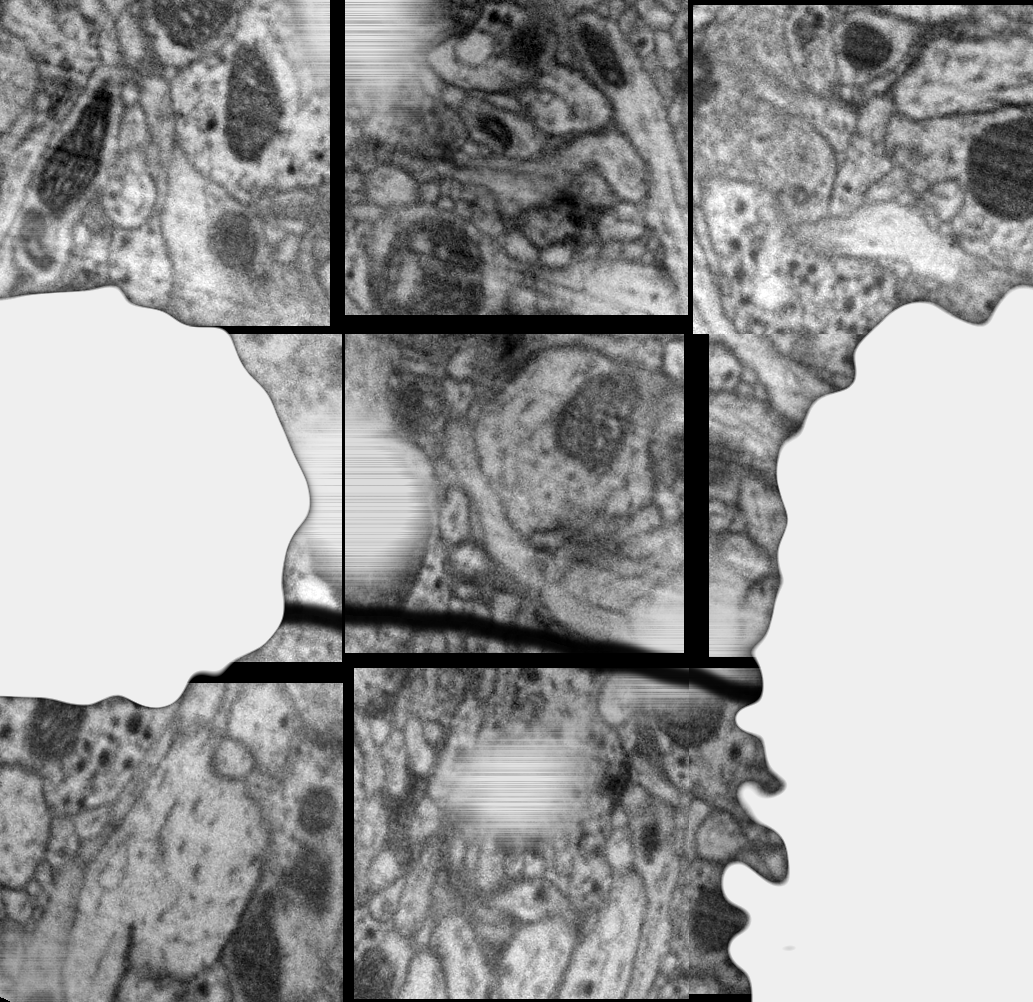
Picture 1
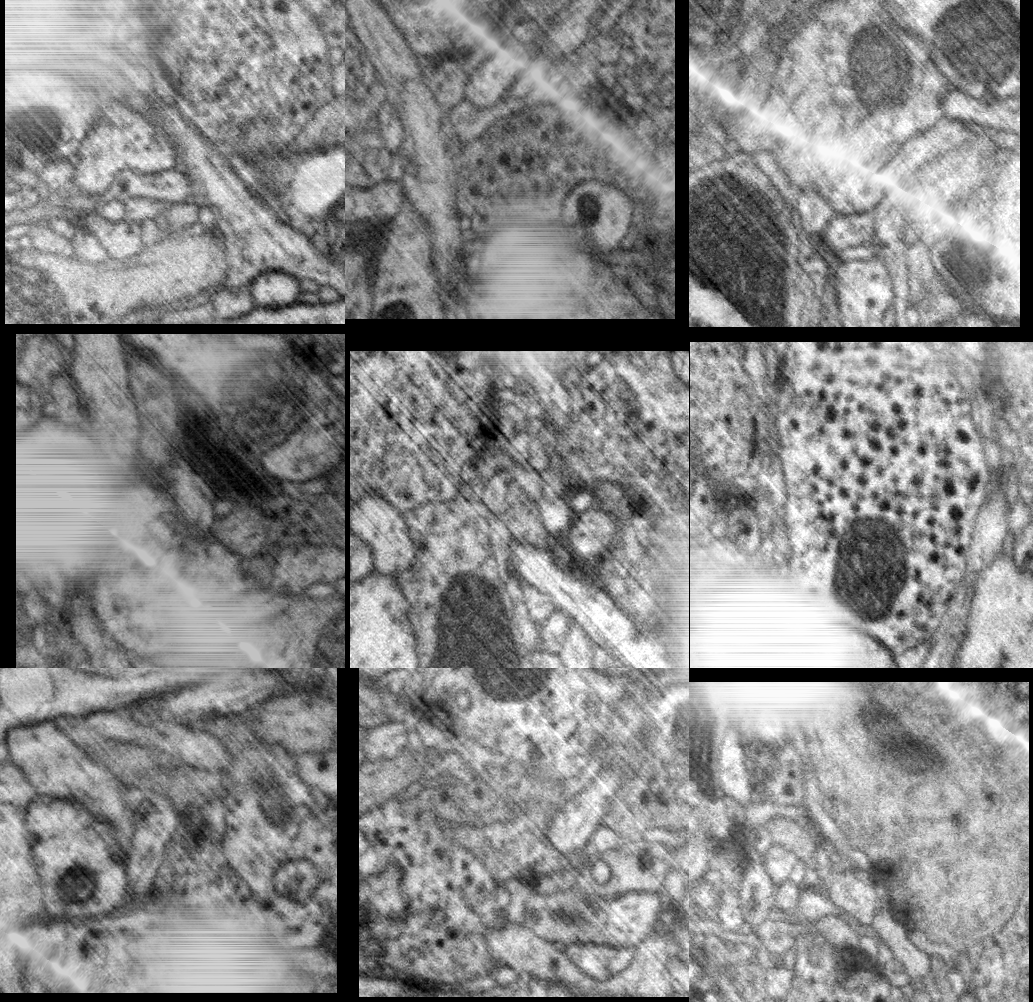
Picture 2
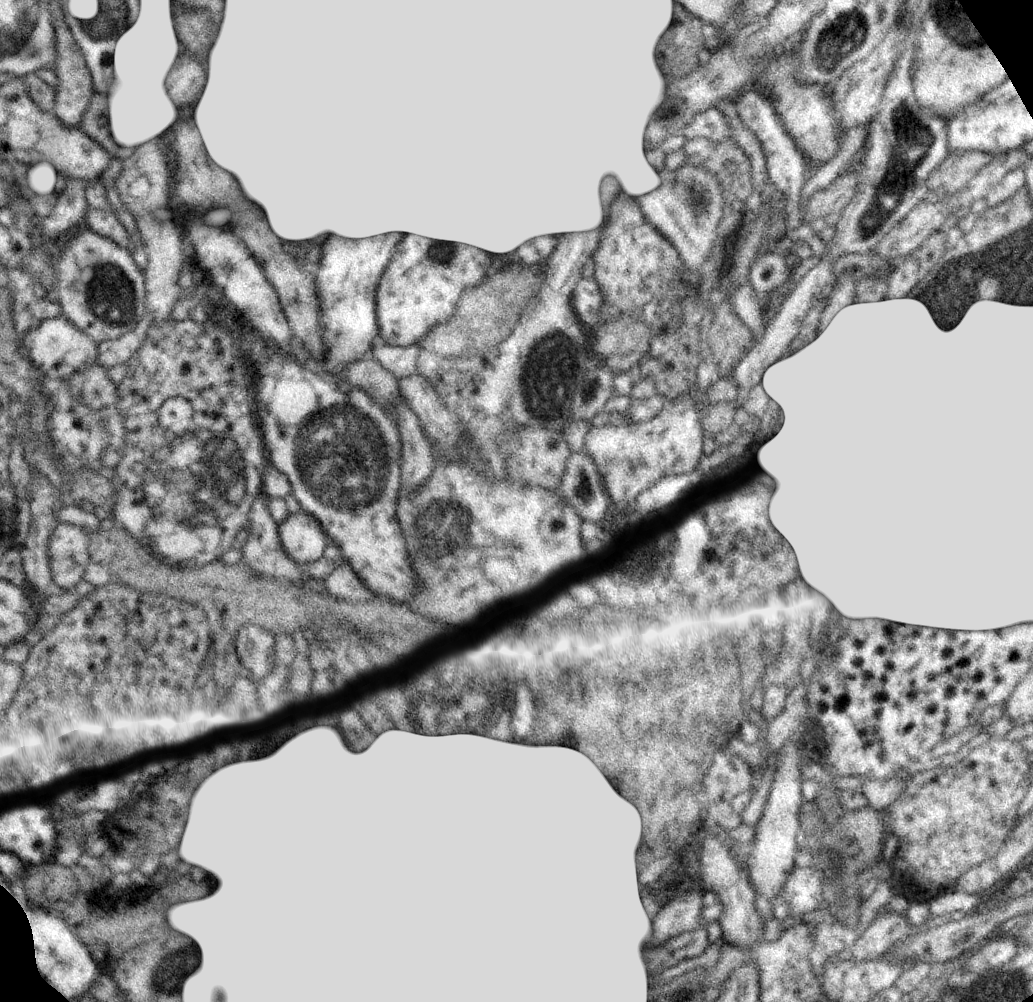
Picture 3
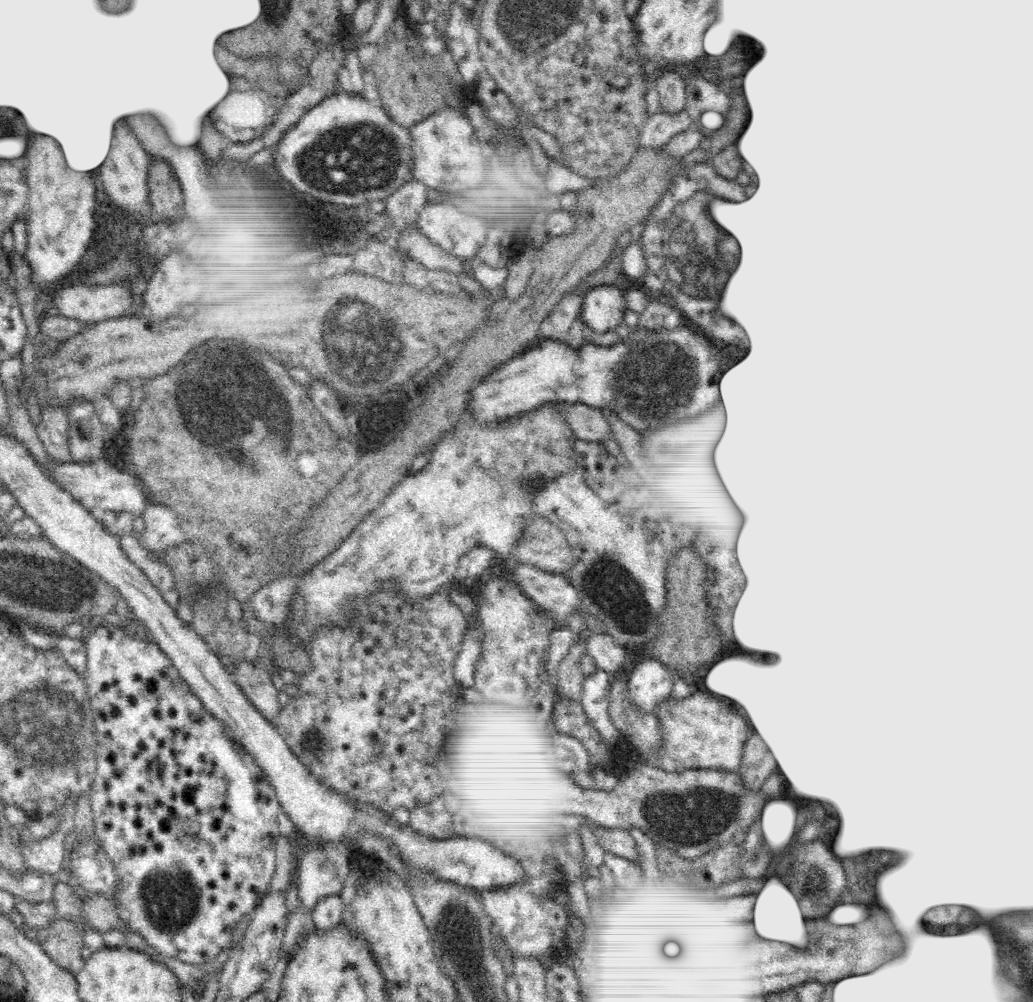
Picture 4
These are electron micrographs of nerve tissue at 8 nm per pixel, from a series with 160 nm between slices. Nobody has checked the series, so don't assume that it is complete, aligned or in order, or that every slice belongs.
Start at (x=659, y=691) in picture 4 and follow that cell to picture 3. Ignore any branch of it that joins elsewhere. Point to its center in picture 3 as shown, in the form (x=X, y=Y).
(x=585, y=300)

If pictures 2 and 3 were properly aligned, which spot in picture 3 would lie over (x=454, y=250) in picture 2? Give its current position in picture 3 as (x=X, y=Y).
(x=732, y=43)

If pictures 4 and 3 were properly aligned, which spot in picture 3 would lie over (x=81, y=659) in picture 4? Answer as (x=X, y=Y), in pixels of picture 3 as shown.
(x=878, y=784)

